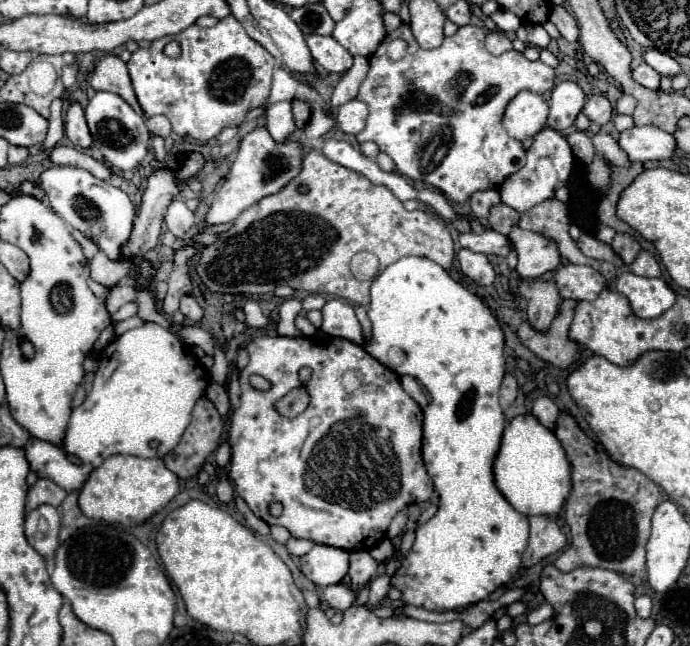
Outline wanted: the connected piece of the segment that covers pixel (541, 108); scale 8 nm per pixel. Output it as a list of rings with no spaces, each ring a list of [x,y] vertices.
[[[522,91],[508,103],[502,123],[510,137],[524,141],[544,129],[546,117],[548,117],[548,103],[542,99],[542,95]]]

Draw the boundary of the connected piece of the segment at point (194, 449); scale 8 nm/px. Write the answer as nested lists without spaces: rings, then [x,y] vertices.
[[[198,399],[192,411],[192,423],[184,431],[182,441],[164,457],[164,463],[180,479],[198,475],[206,457],[216,451],[224,423],[212,401]]]

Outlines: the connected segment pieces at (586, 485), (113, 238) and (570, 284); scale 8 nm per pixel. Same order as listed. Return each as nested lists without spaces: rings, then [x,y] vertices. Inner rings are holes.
[[[560,413],[554,435],[562,443],[572,469],[572,489],[564,507],[572,543],[556,559],[556,569],[572,571],[588,565],[612,569],[622,575],[642,575],[646,569],[644,547],[650,537],[650,519],[662,501],[658,485],[640,471],[612,461],[606,451],[594,449],[594,441],[566,413]]]
[[[50,167],[40,177],[40,187],[46,191],[46,199],[54,213],[64,221],[70,223],[70,227],[82,231],[88,239],[92,239],[112,261],[122,261],[120,249],[128,243],[136,209],[130,197],[100,179],[96,179],[92,173],[76,167]]]
[[[562,265],[554,273],[554,285],[562,299],[576,299],[576,301],[592,301],[606,289],[604,277],[586,265]]]

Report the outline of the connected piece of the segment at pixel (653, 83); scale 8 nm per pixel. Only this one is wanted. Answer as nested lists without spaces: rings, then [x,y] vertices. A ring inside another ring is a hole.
[[[646,63],[638,65],[638,67],[632,71],[632,77],[634,77],[642,87],[646,87],[646,89],[658,89],[658,85],[660,85],[660,75],[658,75],[652,67],[648,67]]]

